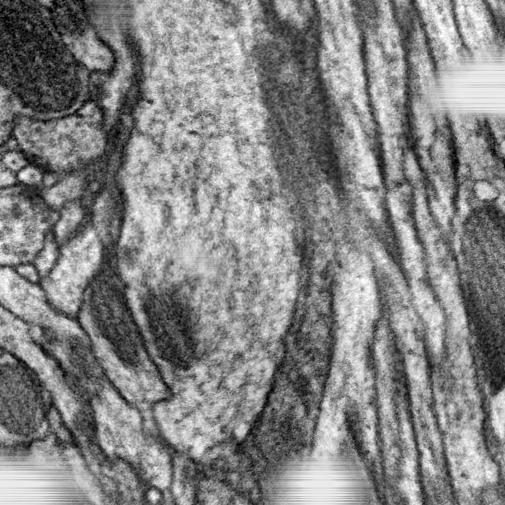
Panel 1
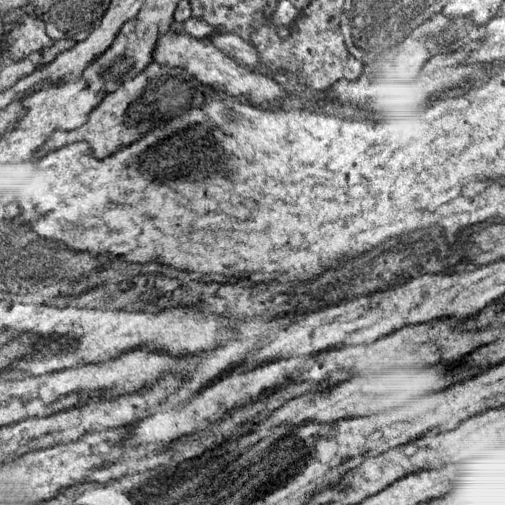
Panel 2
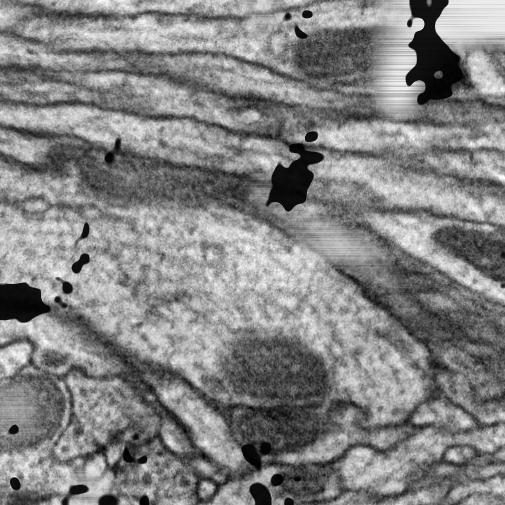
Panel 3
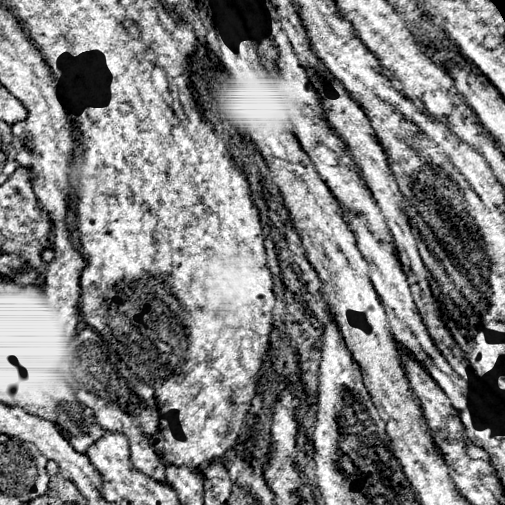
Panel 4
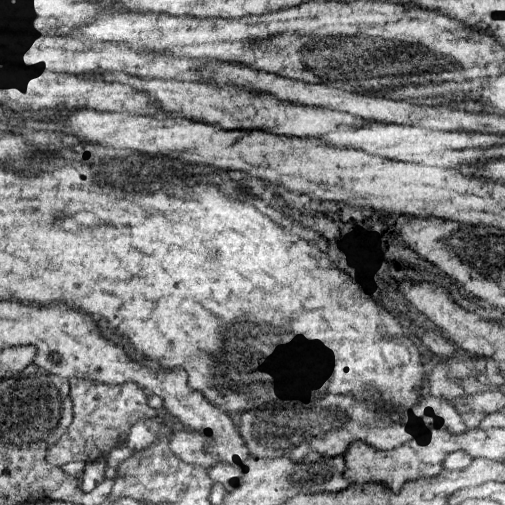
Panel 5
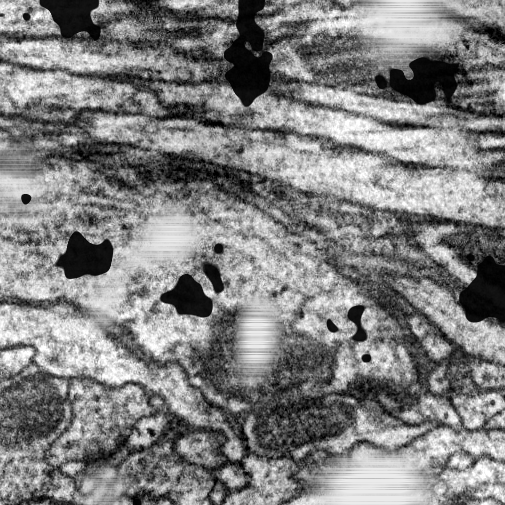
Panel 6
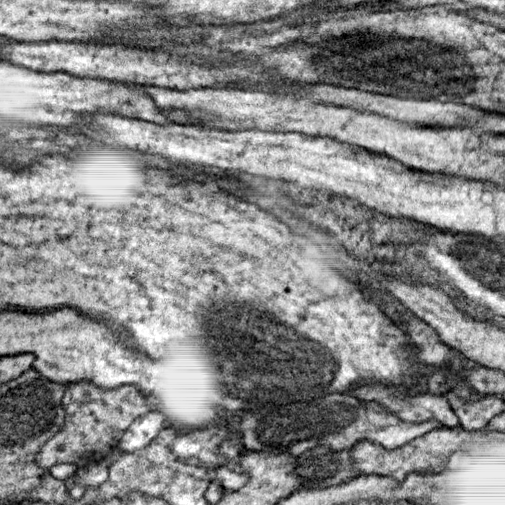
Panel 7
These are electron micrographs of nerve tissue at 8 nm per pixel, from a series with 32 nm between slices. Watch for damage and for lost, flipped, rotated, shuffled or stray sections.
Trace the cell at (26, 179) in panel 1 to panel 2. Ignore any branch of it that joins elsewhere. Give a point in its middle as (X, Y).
(286, 15)

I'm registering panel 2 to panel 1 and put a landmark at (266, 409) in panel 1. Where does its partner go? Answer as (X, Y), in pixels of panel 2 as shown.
(68, 252)

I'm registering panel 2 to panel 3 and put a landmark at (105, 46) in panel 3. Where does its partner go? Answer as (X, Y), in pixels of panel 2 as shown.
(468, 384)

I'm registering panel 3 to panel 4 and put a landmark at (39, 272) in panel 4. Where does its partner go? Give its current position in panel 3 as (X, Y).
(159, 412)

